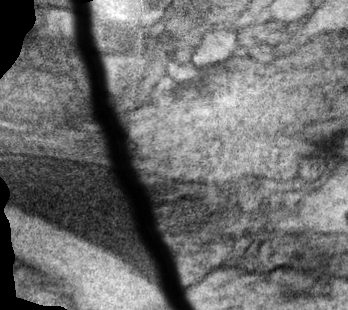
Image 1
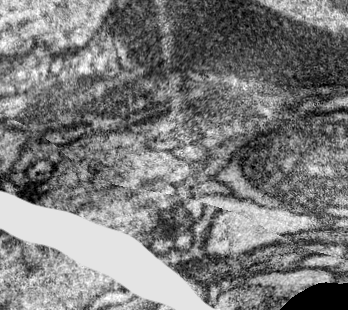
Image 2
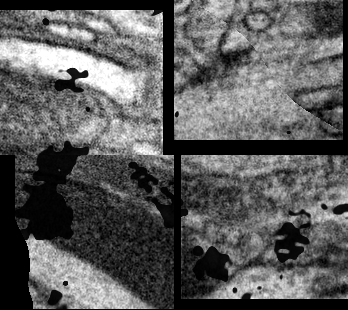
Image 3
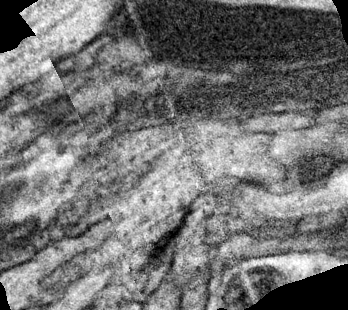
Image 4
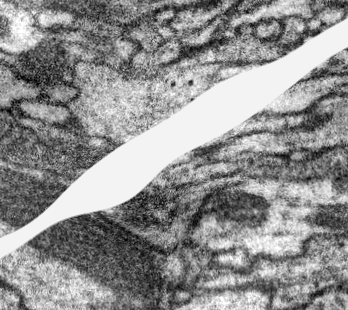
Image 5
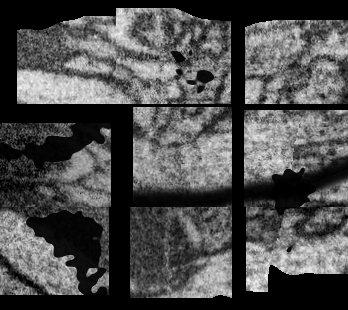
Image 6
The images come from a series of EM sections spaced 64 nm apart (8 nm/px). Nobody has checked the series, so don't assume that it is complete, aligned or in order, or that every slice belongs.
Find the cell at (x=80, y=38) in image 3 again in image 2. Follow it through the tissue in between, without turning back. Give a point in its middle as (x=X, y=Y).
(x=324, y=260)

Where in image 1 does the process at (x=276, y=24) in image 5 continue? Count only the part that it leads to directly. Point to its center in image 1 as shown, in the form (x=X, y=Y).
(x=260, y=52)

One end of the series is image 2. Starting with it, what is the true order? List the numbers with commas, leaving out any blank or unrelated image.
2, 1, 3, 6, 4, 5

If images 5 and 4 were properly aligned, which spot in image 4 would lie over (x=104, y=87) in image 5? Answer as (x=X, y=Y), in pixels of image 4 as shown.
(x=250, y=167)

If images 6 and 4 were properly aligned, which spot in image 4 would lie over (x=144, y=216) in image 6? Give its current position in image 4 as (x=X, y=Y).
(x=170, y=46)

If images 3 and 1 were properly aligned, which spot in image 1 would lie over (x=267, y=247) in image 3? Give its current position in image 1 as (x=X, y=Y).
(x=230, y=253)

